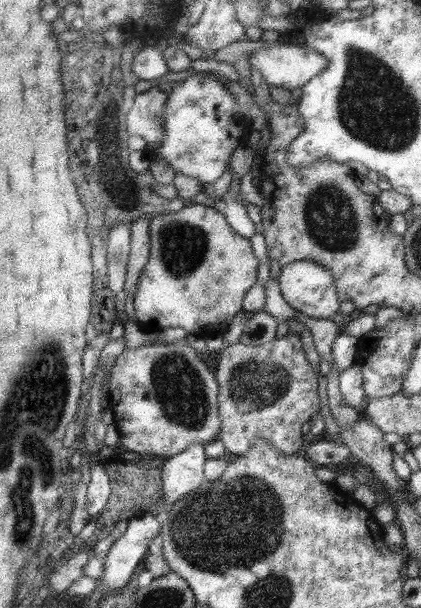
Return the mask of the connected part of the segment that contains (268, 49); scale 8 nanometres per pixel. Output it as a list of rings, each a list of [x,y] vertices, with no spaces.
[[[277,42],[265,44],[249,55],[249,68],[257,72],[271,87],[287,90],[303,87],[327,65],[325,58],[311,49],[279,45]]]

